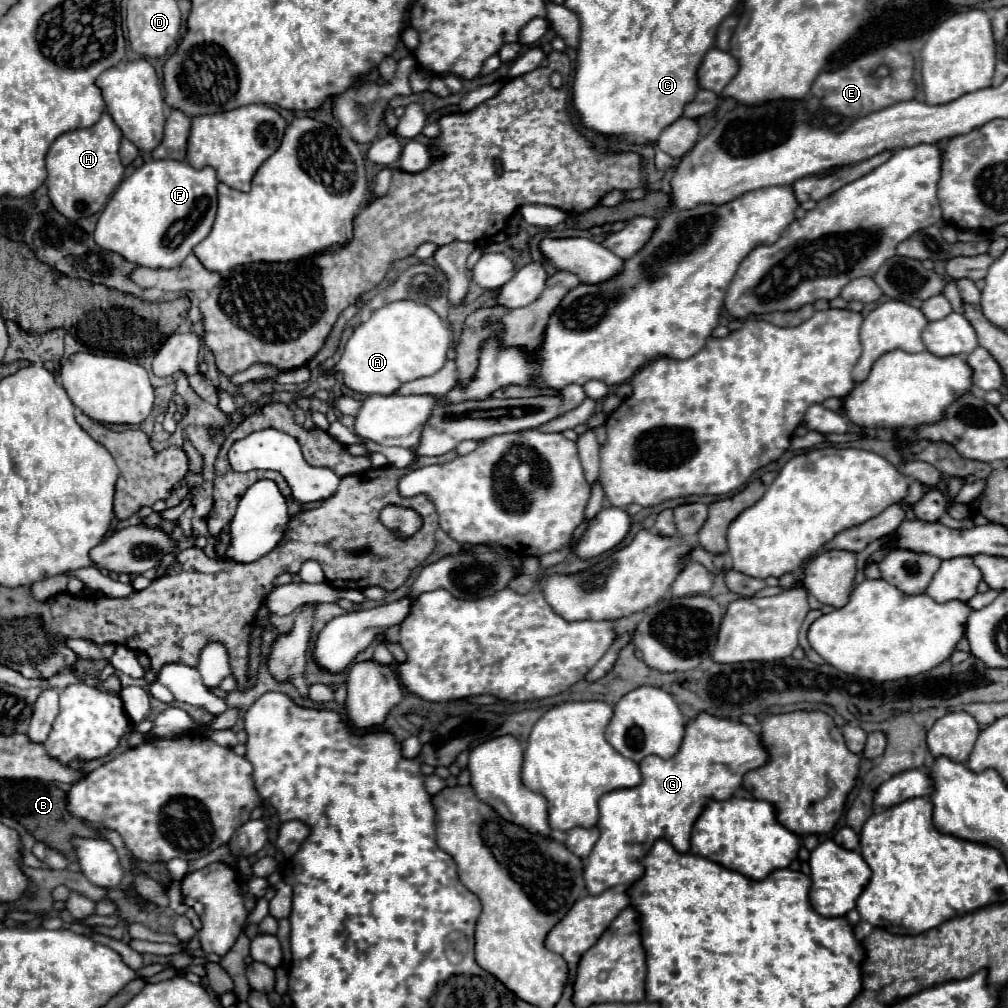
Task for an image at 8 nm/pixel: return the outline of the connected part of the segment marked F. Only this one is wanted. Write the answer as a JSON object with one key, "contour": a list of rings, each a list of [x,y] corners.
{"contour":[[[150,160],[124,178],[98,218],[94,240],[104,250],[120,252],[126,260],[146,268],[176,268],[202,242],[216,216],[214,168],[192,168],[178,160]]]}

